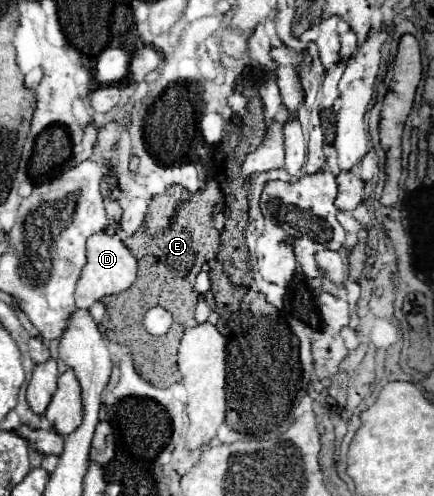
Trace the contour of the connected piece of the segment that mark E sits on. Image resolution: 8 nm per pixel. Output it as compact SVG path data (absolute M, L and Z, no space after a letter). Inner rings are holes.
M209 179L207 187L203 191L197 191L197 193L189 193L183 187L173 185L163 195L153 197L141 229L125 239L125 245L129 247L129 251L135 255L135 259L139 263L137 281L131 289L127 289L119 295L103 297L103 303L107 305L107 315L103 319L103 327L107 331L107 337L111 341L117 341L117 343L129 347L131 359L135 363L135 371L147 383L151 383L155 387L169 387L181 379L179 369L177 369L177 347L179 347L183 331L197 323L195 315L193 315L195 303L197 303L197 293L193 289L195 277L209 259L215 259L217 249L219 249L219 231L213 227L213 215L217 211L223 211L223 193L221 193L215 179ZM155 305L165 307L173 315L173 325L163 337L153 337L143 329L143 317L145 317L147 309L151 309Z

